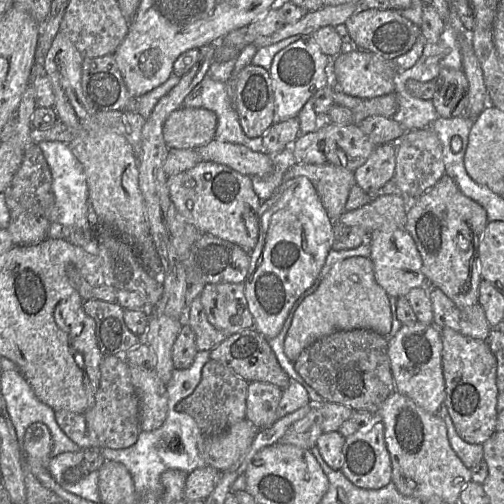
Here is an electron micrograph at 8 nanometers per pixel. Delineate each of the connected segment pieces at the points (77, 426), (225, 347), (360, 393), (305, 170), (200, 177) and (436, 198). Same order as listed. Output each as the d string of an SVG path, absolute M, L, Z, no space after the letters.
M104 356L100 363L100 381L94 404L84 413L55 411L63 432L81 449L125 449L136 443L140 433L139 399L131 382L128 364L123 357Z
M244 329L227 337L210 351L210 359L231 369L236 375L250 382L274 384L281 389L289 386L291 378L279 364L268 340L255 329Z
M370 329L337 331L306 347L293 362L296 372L326 402L347 406L354 411L377 414L395 391L388 356L388 339Z
M296 162L284 173L283 182L297 176L305 176L311 181L328 216L339 221L346 211L351 188L356 184L354 172L329 162L321 165Z
M201 161L191 169L167 177L170 199L177 212L201 233L239 245L251 252L259 235L259 209L262 200L253 190L250 176L223 164Z
M446 174L433 187L410 201L406 230L421 254L426 284L440 288L459 307L479 302L482 280L479 245L487 223L483 206L465 196L456 182Z

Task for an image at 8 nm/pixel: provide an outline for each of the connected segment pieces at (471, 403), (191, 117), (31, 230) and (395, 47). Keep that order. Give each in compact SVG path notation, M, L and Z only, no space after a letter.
M452 328L440 329L442 370L445 380L444 405L458 435L467 443L483 444L497 430L497 360L487 341L473 339Z
M180 107L165 121L163 137L168 149L196 149L214 139L216 127L217 116L213 111Z
M33 142L27 147L22 163L4 195L10 213L7 231L14 246L32 246L45 240L50 225L57 223L57 211L51 172L38 143Z
M394 9L362 10L350 16L345 23L352 40L359 46L359 49L375 53L388 60L407 53L421 35L420 26Z

